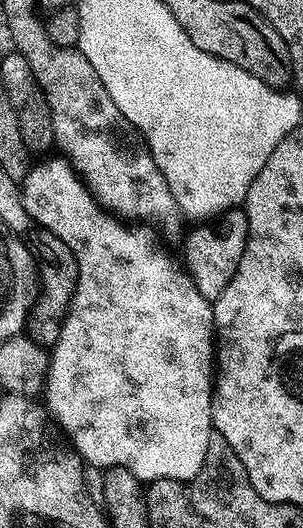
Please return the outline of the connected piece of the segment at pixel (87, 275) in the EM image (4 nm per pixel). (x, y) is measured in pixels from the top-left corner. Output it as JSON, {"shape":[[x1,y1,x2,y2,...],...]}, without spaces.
{"shape":[[65,158,46,160,43,164,35,163,21,181,20,191,24,208,28,210,31,221,37,227,47,228,60,242,64,242,72,250,78,267,78,281,74,287,74,297,70,299,66,316,62,319,62,329,58,341,49,349,50,364,46,370,46,386,44,404,49,415,56,421,59,429,68,437,72,447,87,465,95,464,98,470,107,468,127,468,143,482,172,478,173,480,191,480,200,474,204,466,204,458,208,454,208,438,212,431,210,415,212,414,212,377,216,372,216,333,214,331,214,310,211,301,196,290,189,272,181,263,178,264,170,256,165,256,154,245,154,240,146,232,137,232,137,227,121,222,107,214,105,209,94,201,94,196,86,189,74,168]]}

